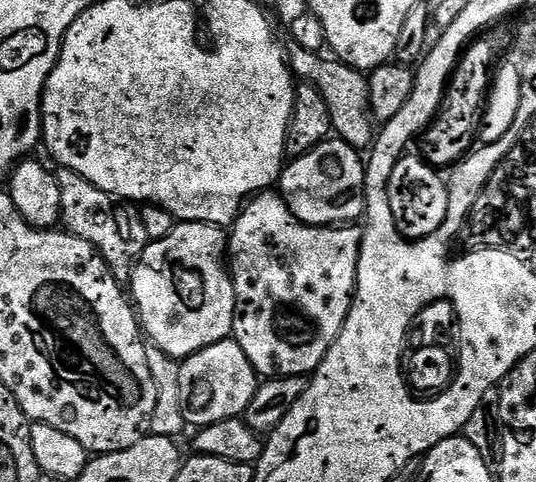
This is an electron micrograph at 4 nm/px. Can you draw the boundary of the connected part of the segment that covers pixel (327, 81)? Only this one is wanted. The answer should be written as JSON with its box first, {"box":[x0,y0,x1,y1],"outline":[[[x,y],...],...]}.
{"box":[284,41,376,151],"outline":[[[293,41],[285,47],[284,53],[291,75],[302,82],[314,83],[324,100],[328,100],[328,112],[334,125],[333,133],[354,150],[369,151],[376,137],[376,119],[370,101],[370,83],[367,75],[344,62],[308,52],[308,48],[300,48],[300,44]]]}

